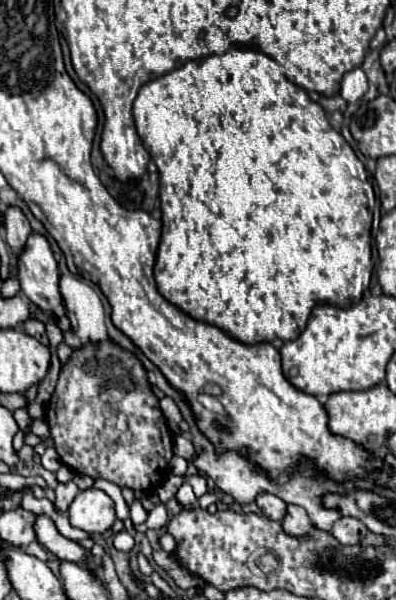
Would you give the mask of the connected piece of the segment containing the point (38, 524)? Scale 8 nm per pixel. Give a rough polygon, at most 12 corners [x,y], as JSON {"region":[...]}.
{"region":[[37,514],[37,542],[59,560],[95,576],[103,564],[91,550],[65,538],[47,514]]}

